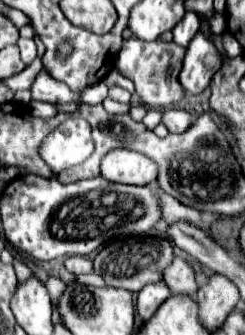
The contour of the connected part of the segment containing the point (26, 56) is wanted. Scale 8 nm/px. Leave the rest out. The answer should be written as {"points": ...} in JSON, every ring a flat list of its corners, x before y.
{"points":[[20,38,18,40,18,48,20,48,20,58,26,62,26,66,30,66,32,60,36,58,36,44,34,44,34,40]]}

